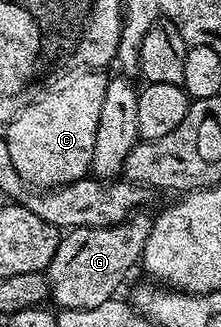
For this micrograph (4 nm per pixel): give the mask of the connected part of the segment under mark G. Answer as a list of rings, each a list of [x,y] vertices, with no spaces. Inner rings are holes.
[[[137,211],[122,223],[93,229],[70,229],[61,236],[58,251],[48,264],[46,276],[53,306],[65,309],[93,309],[113,300],[120,284],[144,256],[146,239],[152,234],[153,218]]]

